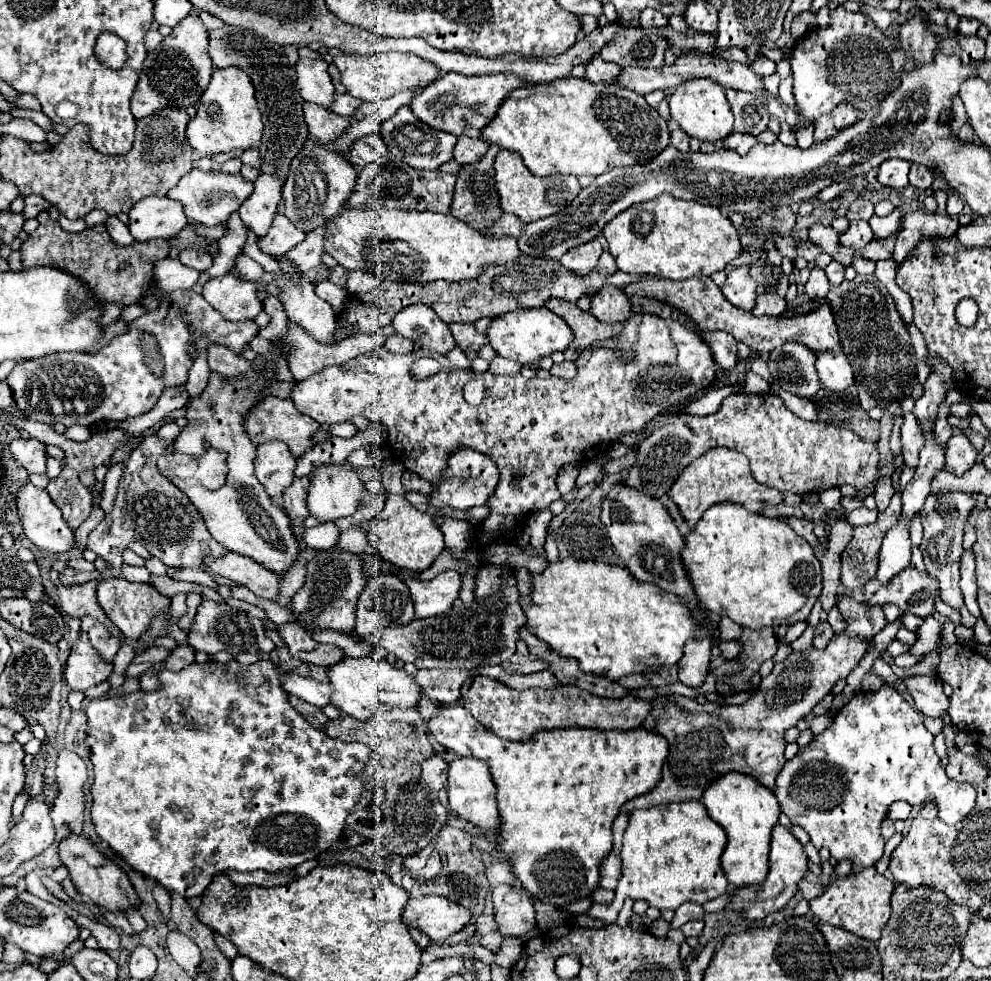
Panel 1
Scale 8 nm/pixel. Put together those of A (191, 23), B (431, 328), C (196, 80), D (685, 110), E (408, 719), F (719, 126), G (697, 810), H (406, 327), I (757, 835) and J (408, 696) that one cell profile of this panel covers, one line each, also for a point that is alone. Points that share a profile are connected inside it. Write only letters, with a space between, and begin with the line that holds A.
A C
B H
D F
E
G
I
J

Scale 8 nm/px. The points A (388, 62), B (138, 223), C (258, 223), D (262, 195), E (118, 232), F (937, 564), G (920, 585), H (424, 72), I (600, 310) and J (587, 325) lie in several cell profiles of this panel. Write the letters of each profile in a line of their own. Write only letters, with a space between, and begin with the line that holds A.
A H
B
C D
E
F
G
I
J

